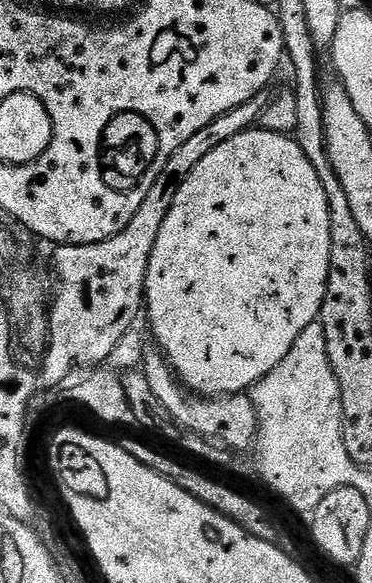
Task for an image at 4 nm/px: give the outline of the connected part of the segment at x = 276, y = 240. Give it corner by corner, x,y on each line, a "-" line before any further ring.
249,129
238,133
238,137
230,137
230,141
222,141
218,149
210,149
210,153
206,153
206,157
202,157
202,161
198,161
192,172
182,179
182,189
178,189
174,205
170,205
170,213
166,213
161,232
154,242
153,252
150,253
143,306
146,308
146,315
148,313
152,335
156,338
155,346
164,354
177,379
193,395
214,400
247,392
255,387
258,381
262,381
266,373
270,373
279,365
282,357
290,353
294,341
298,341
302,329
319,320
329,277
330,205
326,201
326,189
322,189
322,181
318,181
314,165
306,161
306,153
302,153
292,135

